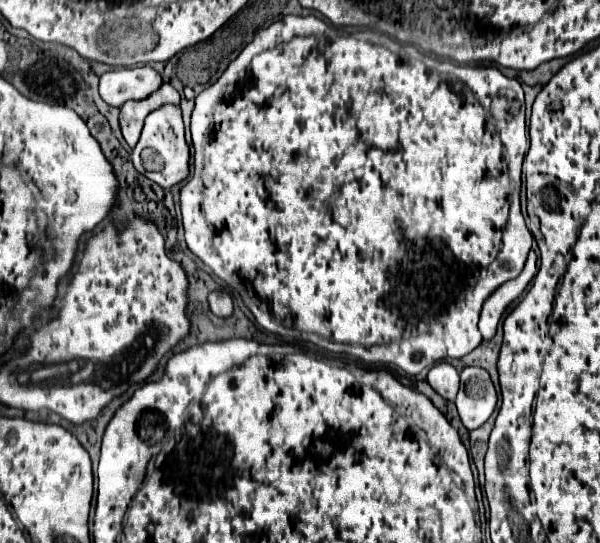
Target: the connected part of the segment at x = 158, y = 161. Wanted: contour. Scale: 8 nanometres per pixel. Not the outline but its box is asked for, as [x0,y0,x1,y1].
[131,104,189,188]

